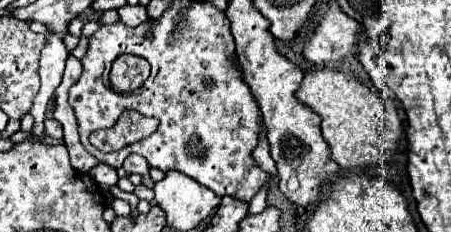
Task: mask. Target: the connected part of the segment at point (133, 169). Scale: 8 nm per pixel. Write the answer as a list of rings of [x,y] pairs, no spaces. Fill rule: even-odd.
[[[131,154],[127,158],[127,162],[123,164],[123,170],[127,174],[139,174],[141,176],[141,184],[145,184],[147,188],[153,188],[153,180],[149,176],[149,166],[147,166],[147,160],[143,160],[139,154]]]

